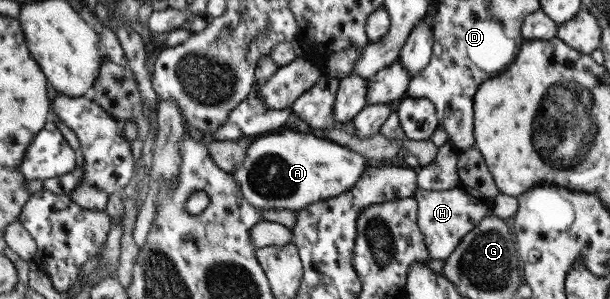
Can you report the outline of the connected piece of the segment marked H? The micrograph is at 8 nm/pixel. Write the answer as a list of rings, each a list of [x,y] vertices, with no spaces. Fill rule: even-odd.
[[[462,183],[444,191],[430,191],[417,187],[413,198],[417,201],[417,226],[431,259],[445,260],[460,239],[491,211],[489,199]]]

